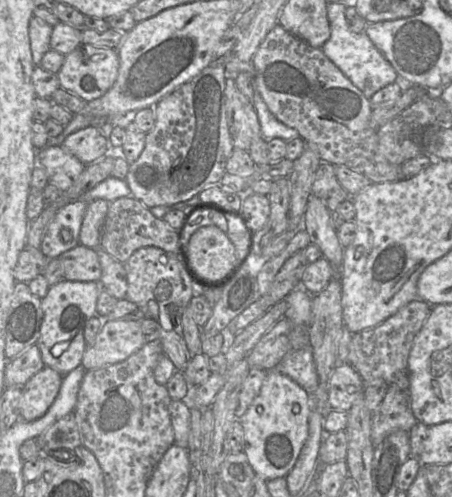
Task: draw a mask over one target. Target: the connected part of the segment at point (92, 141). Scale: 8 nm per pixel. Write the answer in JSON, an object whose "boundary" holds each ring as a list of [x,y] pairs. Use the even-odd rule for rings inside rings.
{"boundary":[[[93,125],[68,135],[62,146],[85,165],[98,161],[112,150],[109,140]]]}

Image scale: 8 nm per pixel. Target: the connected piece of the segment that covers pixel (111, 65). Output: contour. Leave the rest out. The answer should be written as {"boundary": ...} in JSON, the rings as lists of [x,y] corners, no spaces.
{"boundary":[[[81,44],[65,55],[57,75],[60,87],[89,102],[112,87],[118,69],[119,56],[115,48]]]}

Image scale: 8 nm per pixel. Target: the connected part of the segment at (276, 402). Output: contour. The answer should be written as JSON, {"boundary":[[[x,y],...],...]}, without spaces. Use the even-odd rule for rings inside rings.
{"boundary":[[[277,369],[267,371],[258,396],[239,422],[245,433],[244,452],[255,473],[269,481],[286,477],[294,467],[308,437],[308,419],[312,396]]]}

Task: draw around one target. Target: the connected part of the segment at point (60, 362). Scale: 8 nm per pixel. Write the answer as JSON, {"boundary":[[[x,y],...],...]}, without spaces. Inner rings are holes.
{"boundary":[[[62,280],[50,286],[47,295],[41,299],[43,319],[36,343],[46,367],[65,375],[81,365],[86,349],[84,327],[86,321],[97,314],[96,303],[102,289],[99,281]]]}

